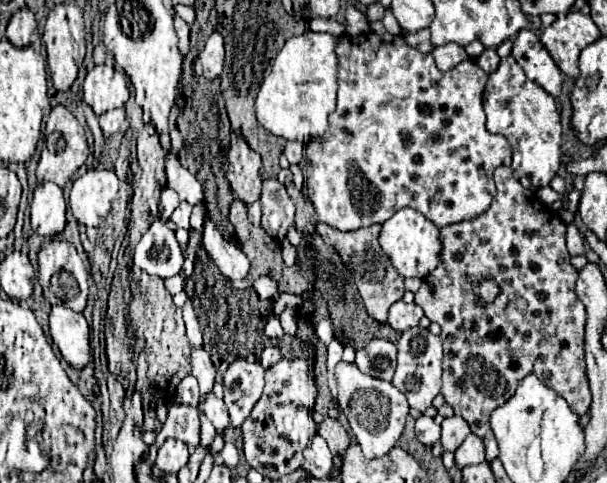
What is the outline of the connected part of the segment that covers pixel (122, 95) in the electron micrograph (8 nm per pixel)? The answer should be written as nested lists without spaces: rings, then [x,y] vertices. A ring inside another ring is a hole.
[[[109,64],[95,66],[83,82],[83,98],[97,116],[121,108],[129,100],[127,80]]]

